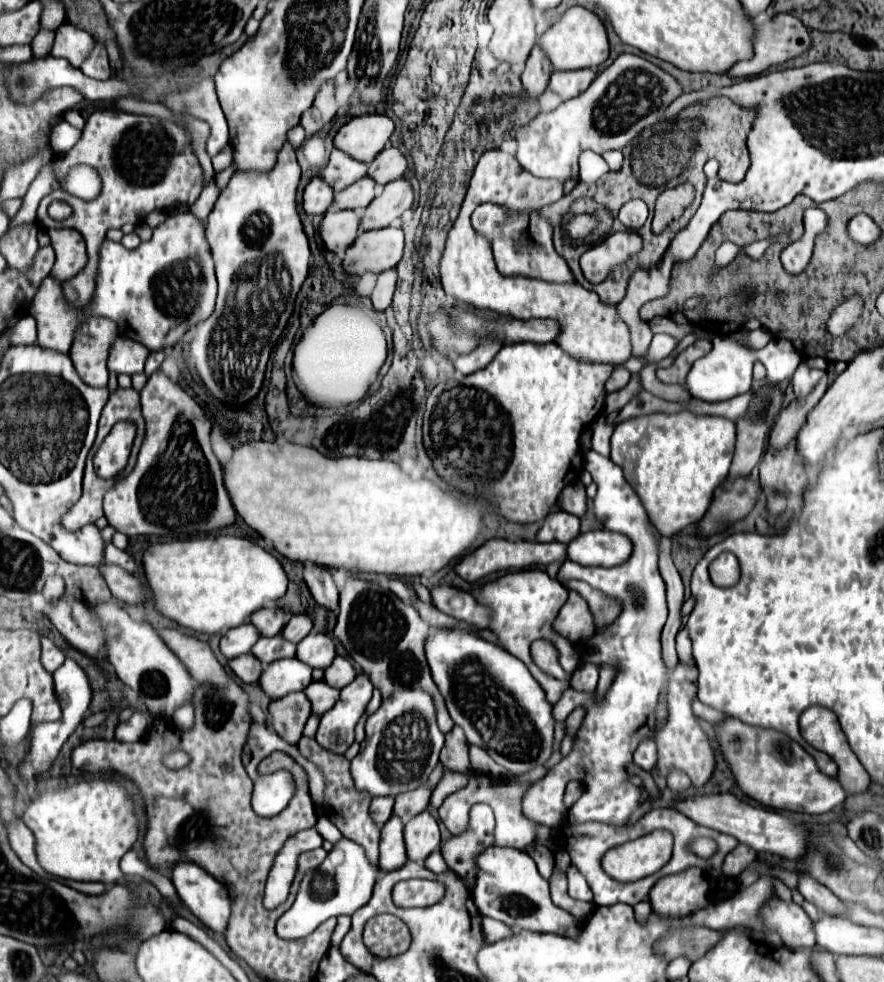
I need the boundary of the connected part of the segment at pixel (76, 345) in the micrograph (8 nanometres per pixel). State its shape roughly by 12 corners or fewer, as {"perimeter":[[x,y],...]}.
{"perimeter":[[89,316],[75,330],[69,358],[87,386],[107,386],[117,324]]}

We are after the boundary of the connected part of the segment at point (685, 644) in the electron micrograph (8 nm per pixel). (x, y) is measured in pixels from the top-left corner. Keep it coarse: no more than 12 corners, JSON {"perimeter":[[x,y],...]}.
{"perimeter":[[685,628],[677,634],[677,654],[683,664],[695,668],[691,640]]}

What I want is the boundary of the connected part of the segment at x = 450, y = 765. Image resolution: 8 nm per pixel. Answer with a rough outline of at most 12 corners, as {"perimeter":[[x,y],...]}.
{"perimeter":[[455,726],[445,736],[439,762],[451,772],[471,770],[467,740]]}

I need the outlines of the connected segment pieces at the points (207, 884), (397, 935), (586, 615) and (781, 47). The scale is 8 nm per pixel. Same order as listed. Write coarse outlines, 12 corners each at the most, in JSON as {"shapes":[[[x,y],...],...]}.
{"shapes":[[[177,864],[173,886],[213,932],[231,916],[227,888],[195,864]],[[381,914],[367,920],[363,942],[375,956],[405,952],[407,924]],[[575,590],[553,628],[569,640],[595,634],[587,602]],[[793,14],[757,26],[755,56],[729,76],[749,78],[805,54],[811,36]]]}

